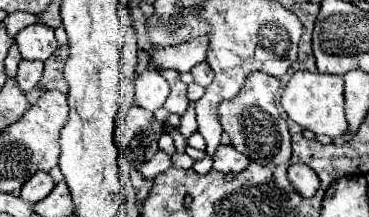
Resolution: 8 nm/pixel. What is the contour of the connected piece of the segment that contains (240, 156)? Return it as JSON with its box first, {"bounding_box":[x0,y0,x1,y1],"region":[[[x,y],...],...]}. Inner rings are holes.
{"bounding_box":[213,143,249,173],"region":[[[223,143],[217,147],[213,159],[213,169],[221,173],[241,173],[249,165],[249,157],[245,157],[245,153],[239,153],[237,149],[233,149],[233,145]]]}

